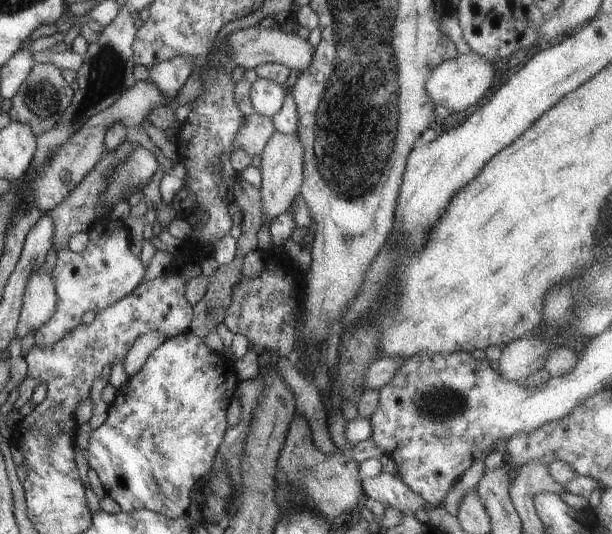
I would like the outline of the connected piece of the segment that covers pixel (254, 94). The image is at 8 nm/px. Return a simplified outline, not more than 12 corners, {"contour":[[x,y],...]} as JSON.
{"contour":[[258,78],[250,87],[252,107],[261,115],[279,113],[286,91]]}

